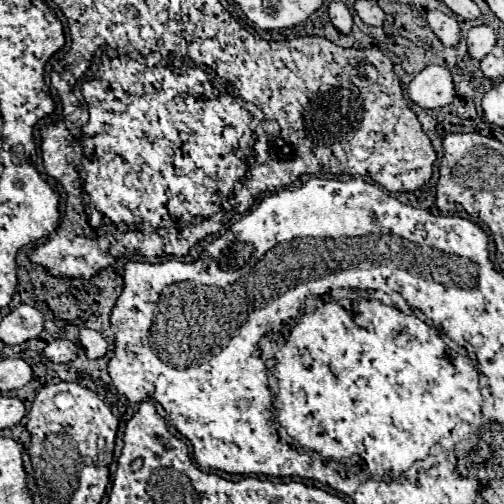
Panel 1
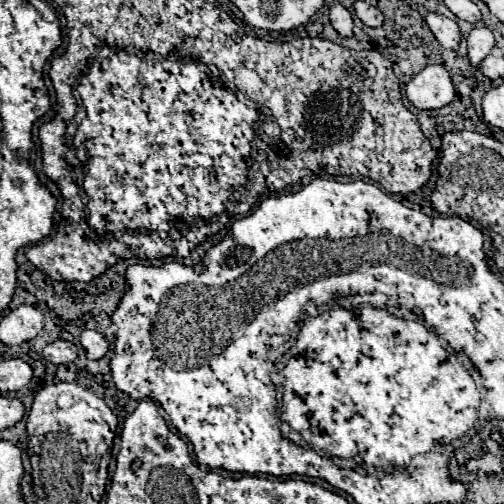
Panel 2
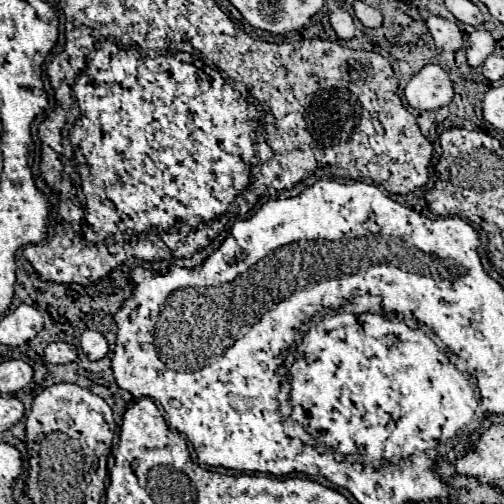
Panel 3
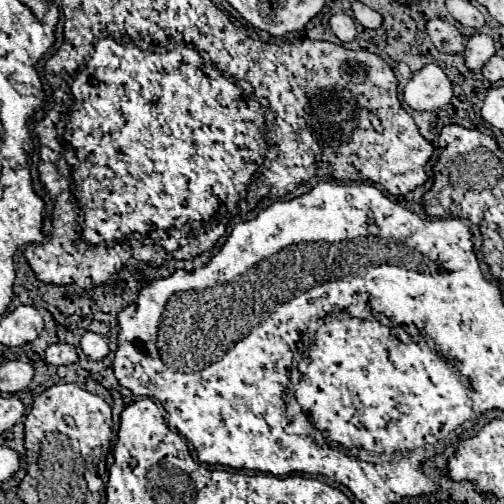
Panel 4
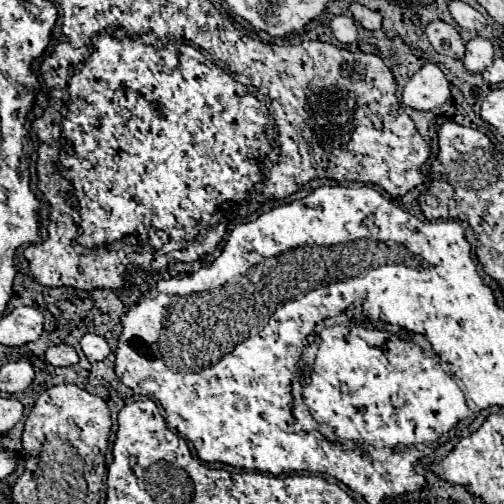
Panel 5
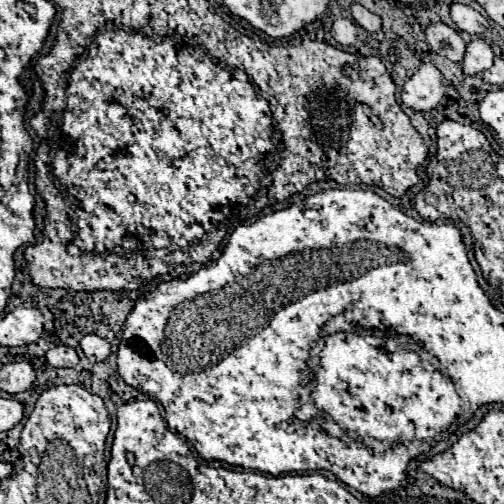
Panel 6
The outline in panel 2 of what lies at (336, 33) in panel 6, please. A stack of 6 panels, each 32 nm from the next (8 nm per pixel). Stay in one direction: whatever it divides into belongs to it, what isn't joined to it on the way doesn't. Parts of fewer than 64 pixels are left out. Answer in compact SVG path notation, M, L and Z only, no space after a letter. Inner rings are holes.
M334 4L334 6L330 8L330 22L332 22L332 26L336 28L336 32L338 32L340 36L352 36L352 26L354 26L354 22L352 22L350 12L348 12L342 4Z

